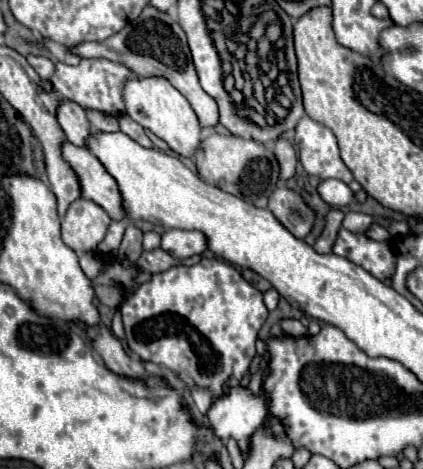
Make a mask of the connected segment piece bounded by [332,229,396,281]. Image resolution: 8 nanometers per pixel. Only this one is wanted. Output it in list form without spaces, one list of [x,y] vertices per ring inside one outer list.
[[[348,229],[338,231],[338,239],[332,251],[360,265],[380,281],[390,279],[396,269],[396,253],[390,241],[374,241],[362,233],[352,233]]]

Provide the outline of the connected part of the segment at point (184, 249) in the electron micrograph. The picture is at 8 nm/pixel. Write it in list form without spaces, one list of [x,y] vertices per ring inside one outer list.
[[[168,229],[162,235],[162,249],[168,251],[174,259],[186,259],[192,255],[200,255],[206,249],[206,241],[200,231]]]

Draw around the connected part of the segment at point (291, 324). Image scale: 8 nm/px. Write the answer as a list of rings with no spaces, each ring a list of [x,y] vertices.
[[[282,319],[282,329],[294,337],[300,337],[300,335],[308,335],[308,329],[296,321],[296,319]]]

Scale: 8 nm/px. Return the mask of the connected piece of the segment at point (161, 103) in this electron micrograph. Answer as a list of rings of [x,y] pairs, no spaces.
[[[160,77],[128,81],[124,85],[124,103],[126,103],[126,115],[130,115],[144,129],[150,129],[156,137],[166,141],[176,155],[194,157],[198,153],[202,141],[200,121],[190,103],[168,81]]]

